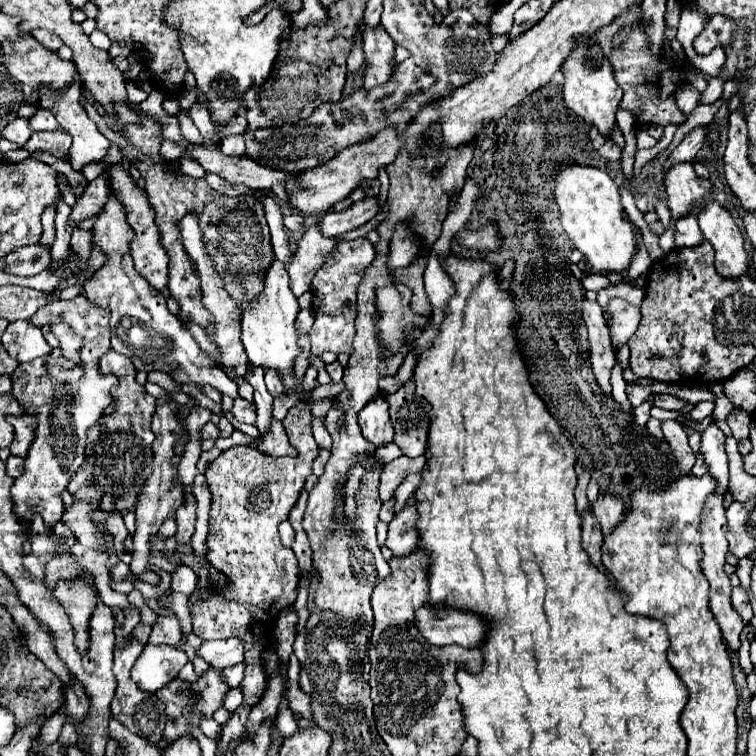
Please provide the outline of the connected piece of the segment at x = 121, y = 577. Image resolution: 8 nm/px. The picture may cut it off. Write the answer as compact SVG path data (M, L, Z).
M119 561L119 563L111 569L111 581L113 581L113 583L131 579L129 575L131 575L131 573L129 573L129 565L127 565L127 563L121 563L121 561Z

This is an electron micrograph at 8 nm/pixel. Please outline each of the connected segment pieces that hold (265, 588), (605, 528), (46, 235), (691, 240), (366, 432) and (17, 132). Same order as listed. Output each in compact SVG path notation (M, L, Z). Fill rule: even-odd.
M295 403L287 417L283 419L285 431L289 435L291 445L297 449L295 457L269 457L263 455L261 451L257 451L255 447L231 447L227 451L223 451L205 471L207 483L209 483L209 491L213 495L211 501L211 519L209 519L209 537L207 537L207 559L209 563L221 571L227 579L229 579L229 587L225 591L215 591L213 597L209 597L207 601L195 603L191 607L191 617L193 617L193 631L203 637L205 641L209 639L225 639L225 637L239 637L245 641L245 677L241 681L243 687L243 703L247 705L255 705L263 691L265 691L265 673L263 673L263 665L261 665L261 651L265 649L257 639L253 639L251 635L251 625L257 623L265 623L265 625L273 625L277 613L285 607L291 607L295 603L297 597L297 583L299 583L299 565L297 565L297 557L293 553L293 549L287 549L281 545L279 541L279 531L277 525L281 521L287 519L291 507L295 505L305 479L311 475L311 465L319 453L319 445L313 437L311 431L311 413L307 403Z
M601 493L599 499L593 503L593 515L601 527L603 537L607 537L617 527L617 523L623 521L623 503L615 497Z
M51 207L51 209L47 209L45 213L43 213L43 235L41 235L41 245L47 245L47 247L51 247L53 245L53 239L55 239L55 223L53 223L53 219L55 219L55 207Z
M689 215L685 219L679 219L679 223L675 223L675 249L683 249L683 247L699 247L699 243L703 241L703 233L697 225L697 217Z
M379 391L363 411L359 411L359 427L367 441L373 445L383 445L393 441L393 427L389 419L389 403L385 399L385 391Z
M17 117L13 123L9 123L5 129L3 129L3 137L17 143L19 147L23 147L29 137L31 137L31 129L29 129L29 121L23 119L23 117Z

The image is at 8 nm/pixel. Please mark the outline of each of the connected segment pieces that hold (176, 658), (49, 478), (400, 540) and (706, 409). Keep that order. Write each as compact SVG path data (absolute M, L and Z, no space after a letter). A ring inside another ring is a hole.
M147 643L131 669L131 677L139 687L143 687L143 691L157 691L165 687L171 679L175 679L185 663L185 651L169 645Z
M83 293L69 301L51 301L49 305L37 309L29 321L37 327L67 323L75 335L83 337L83 347L79 349L81 363L65 357L51 363L35 359L31 363L21 363L11 375L11 393L25 411L37 419L35 439L25 457L25 471L15 479L11 489L15 513L23 521L29 521L35 513L39 513L47 525L55 525L63 515L61 493L67 489L71 475L75 475L85 461L87 431L111 405L111 389L117 381L107 381L105 375L99 373L99 359L111 349L107 311L103 311L103 307L95 307L89 299L83 299Z
M415 495L409 497L403 511L395 513L389 523L389 537L385 543L393 555L409 555L417 549L419 535L415 535Z
M703 401L703 403L697 403L695 409L691 413L687 413L687 417L691 421L701 421L705 417L711 417L713 415L713 409L715 409L715 403L713 401Z

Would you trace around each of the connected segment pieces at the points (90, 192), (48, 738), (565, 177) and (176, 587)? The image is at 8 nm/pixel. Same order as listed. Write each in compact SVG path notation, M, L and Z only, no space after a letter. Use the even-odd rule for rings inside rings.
M99 175L85 187L83 197L75 203L71 211L71 221L79 223L81 219L95 215L103 207L103 203L107 203L107 195L109 195L109 183L105 181L103 175Z
M59 710L51 718L49 718L41 728L41 736L39 743L52 744L57 741L61 729L69 720L65 711Z
M571 165L565 171L561 171L555 179L555 201L561 211L561 225L567 233L567 237L573 241L573 245L583 253L589 267L597 273L623 273L629 269L631 259L637 253L639 239L643 233L639 229L633 229L633 221L625 217L625 209L621 205L621 195L617 183L601 169L595 167L581 167Z
M182 565L171 573L171 588L174 592L182 592L187 596L193 593L193 585L197 583L197 576L189 567Z

